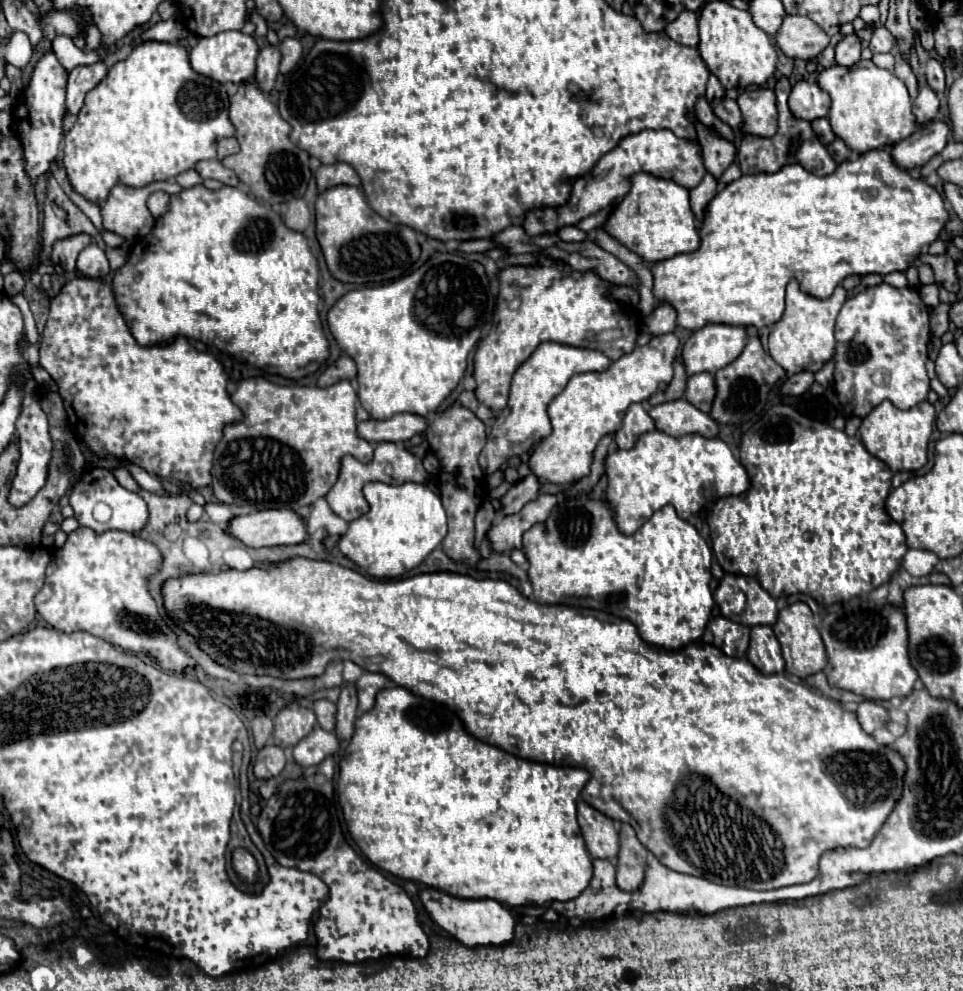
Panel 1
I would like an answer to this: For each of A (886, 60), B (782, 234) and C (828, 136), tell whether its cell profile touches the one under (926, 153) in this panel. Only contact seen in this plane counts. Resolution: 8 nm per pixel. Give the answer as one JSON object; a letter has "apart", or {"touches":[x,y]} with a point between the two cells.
{"A":"apart","B":{"touches":[897,163]},"C":"apart"}

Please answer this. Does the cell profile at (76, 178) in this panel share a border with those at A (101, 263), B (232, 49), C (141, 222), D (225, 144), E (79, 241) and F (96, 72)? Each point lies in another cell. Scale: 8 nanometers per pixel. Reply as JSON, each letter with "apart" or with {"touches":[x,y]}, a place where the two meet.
{"A":"apart","B":{"touches":[200,73]},"C":{"touches":[134,187]},"D":{"touches":[218,141]},"E":"apart","F":{"touches":[92,89]}}

